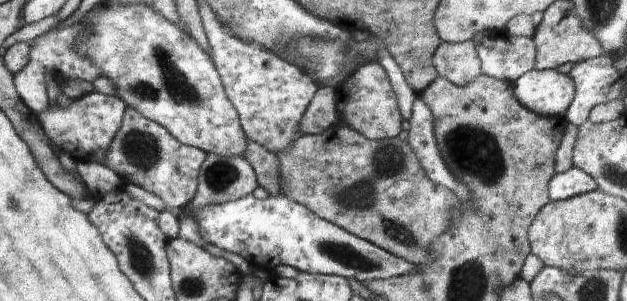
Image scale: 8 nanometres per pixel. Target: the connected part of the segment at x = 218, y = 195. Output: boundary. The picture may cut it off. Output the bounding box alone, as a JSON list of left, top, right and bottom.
[192,154,256,208]

